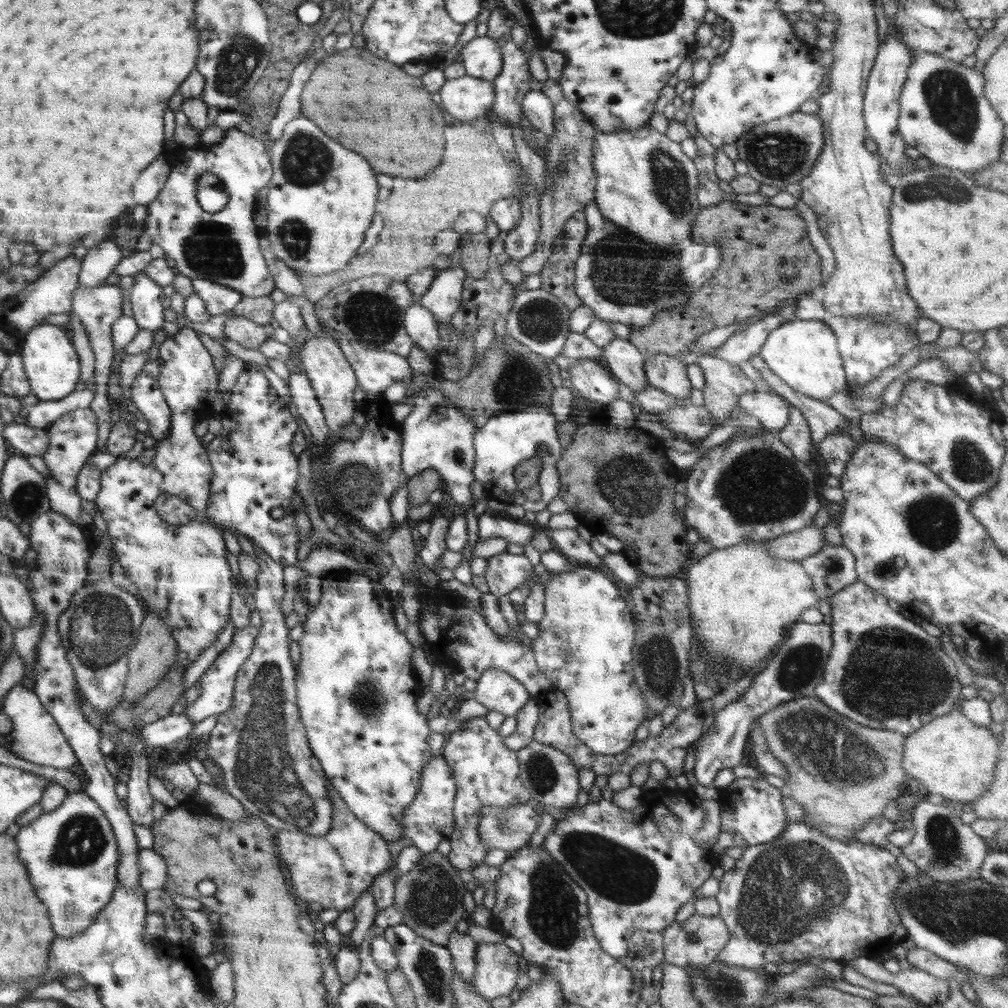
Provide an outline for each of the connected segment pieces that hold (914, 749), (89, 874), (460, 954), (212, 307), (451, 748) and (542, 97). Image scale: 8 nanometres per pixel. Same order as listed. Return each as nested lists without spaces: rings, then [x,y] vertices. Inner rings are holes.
[[[958,709],[932,720],[913,734],[906,735],[903,744],[901,768],[906,771],[909,780],[916,779],[926,786],[928,792],[937,794],[940,801],[961,801],[972,803],[980,798],[990,787],[999,754],[1000,740],[994,737],[986,727],[979,726],[966,719]]]
[[[84,791],[68,793],[56,810],[42,813],[37,820],[22,827],[15,838],[19,845],[20,861],[32,866],[32,882],[36,882],[40,898],[44,898],[46,906],[52,906],[52,918],[56,918],[56,934],[72,937],[82,933],[92,925],[108,901],[112,900],[117,884],[119,843],[116,842],[112,823],[102,807]]]
[[[454,930],[450,934],[450,940],[447,942],[446,947],[450,950],[450,956],[452,956],[453,969],[466,983],[473,983],[477,943],[470,935]]]
[[[194,278],[191,284],[194,293],[204,300],[206,310],[211,316],[230,313],[243,297],[240,291],[212,283],[206,278]]]
[[[484,717],[467,719],[462,722],[461,730],[446,736],[440,754],[449,767],[456,782],[456,796],[453,806],[455,830],[450,837],[451,851],[446,855],[448,862],[456,869],[472,870],[484,864],[488,848],[480,842],[477,825],[480,807],[488,805],[510,807],[527,803],[532,796],[524,788],[519,777],[516,751],[506,749],[498,732],[487,724]]]
[[[533,89],[528,90],[522,100],[521,111],[548,139],[554,136],[554,105],[543,91]]]

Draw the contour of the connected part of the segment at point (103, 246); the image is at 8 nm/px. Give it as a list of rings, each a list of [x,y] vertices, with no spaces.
[[[101,240],[81,260],[82,271],[79,284],[84,287],[105,285],[105,281],[113,274],[114,268],[124,257],[126,252],[118,248],[117,244],[108,240]]]

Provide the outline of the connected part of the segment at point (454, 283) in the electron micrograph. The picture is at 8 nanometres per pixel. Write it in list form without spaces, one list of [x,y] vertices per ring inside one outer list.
[[[458,265],[439,270],[428,290],[418,298],[420,306],[434,313],[436,325],[453,322],[466,278],[466,270]]]

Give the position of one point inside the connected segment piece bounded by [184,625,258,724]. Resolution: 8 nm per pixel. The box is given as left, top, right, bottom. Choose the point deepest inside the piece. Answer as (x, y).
(217, 684)

